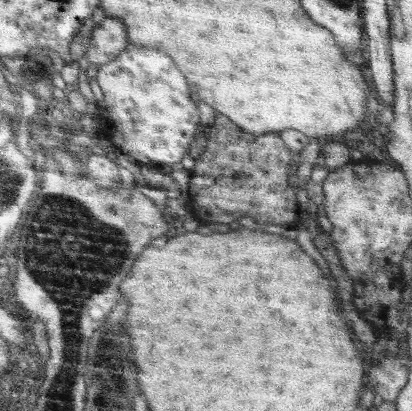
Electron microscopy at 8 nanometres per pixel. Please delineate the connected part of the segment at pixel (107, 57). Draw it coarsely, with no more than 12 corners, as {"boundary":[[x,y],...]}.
{"boundary":[[107,16],[94,31],[85,63],[100,69],[130,44],[124,21]]}

